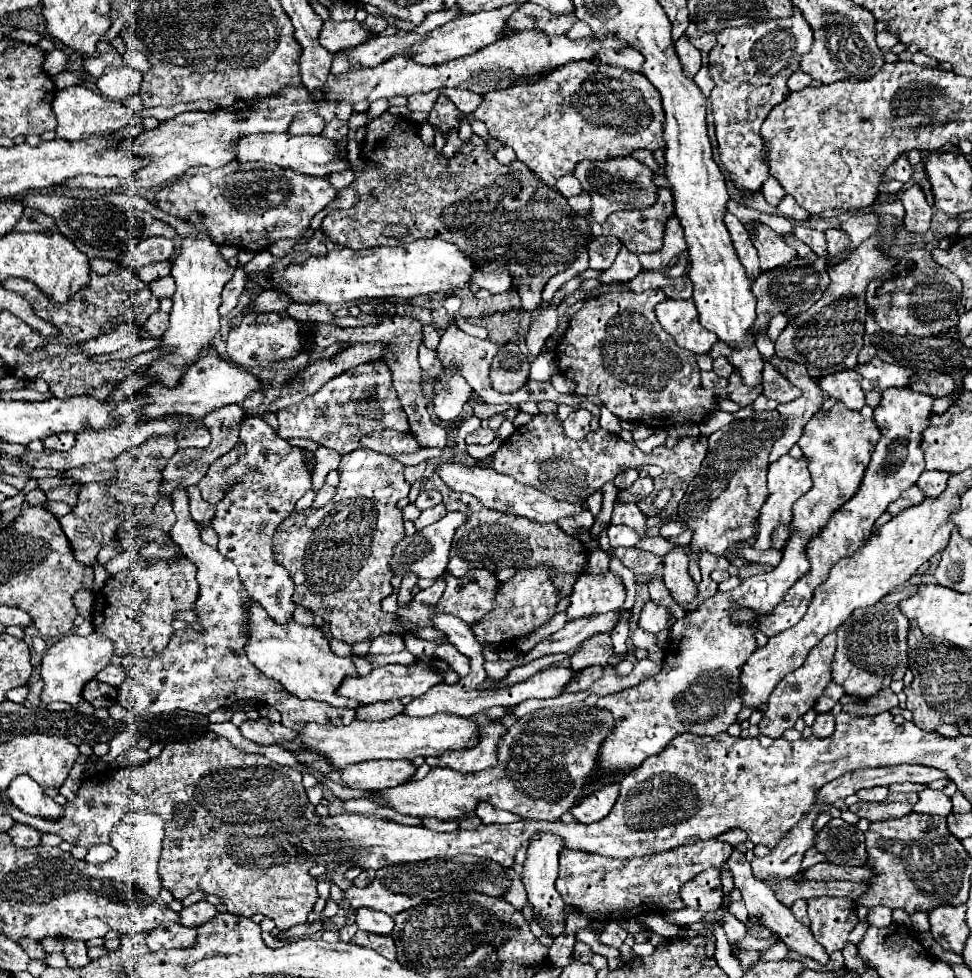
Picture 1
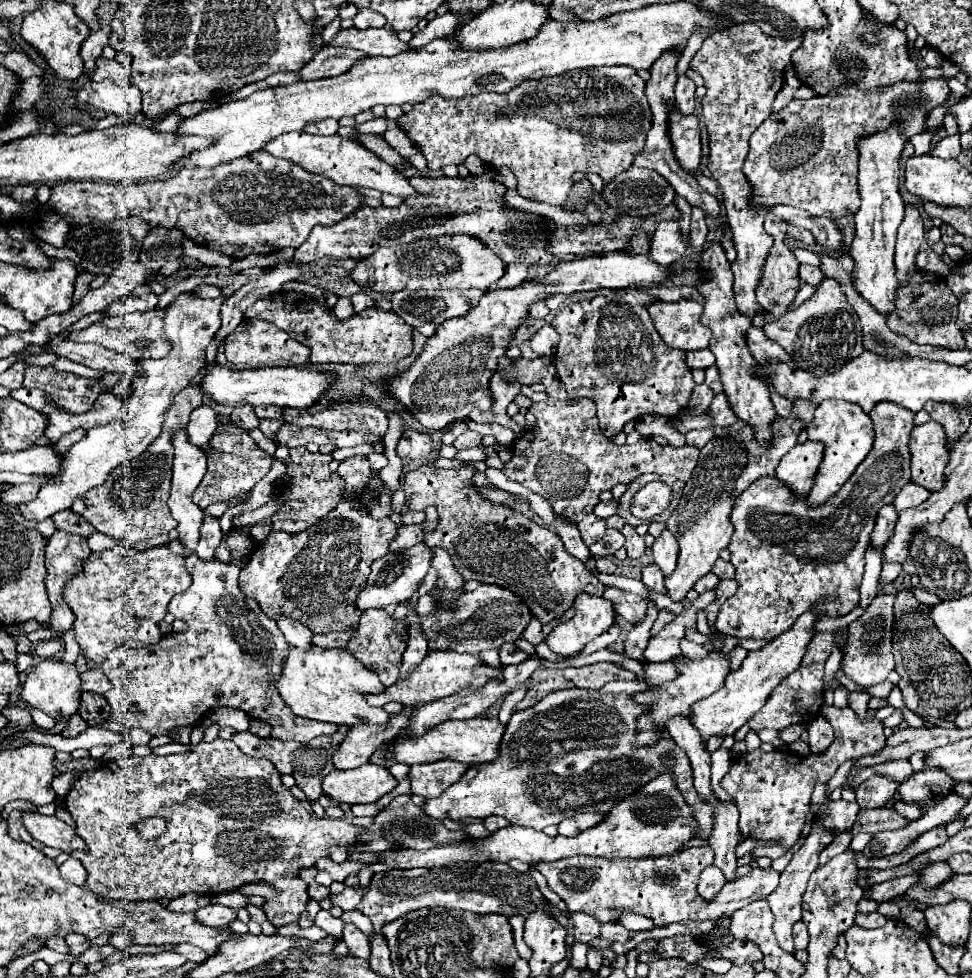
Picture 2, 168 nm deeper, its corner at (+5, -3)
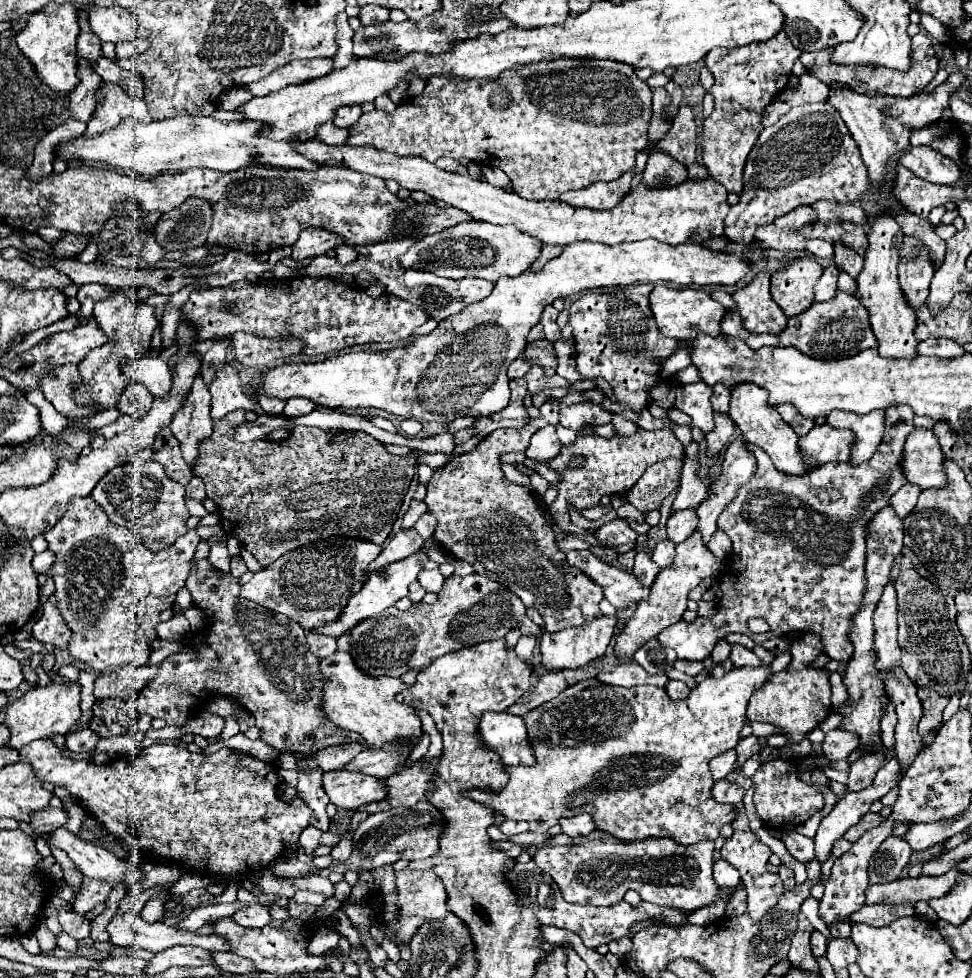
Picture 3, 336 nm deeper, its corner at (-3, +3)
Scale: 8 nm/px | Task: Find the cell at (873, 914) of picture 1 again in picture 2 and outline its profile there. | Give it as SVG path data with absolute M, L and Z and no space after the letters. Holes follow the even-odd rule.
M873 912L873 914L857 914L855 916L855 924L861 926L861 928L881 928L885 926L887 918L881 916L879 912Z

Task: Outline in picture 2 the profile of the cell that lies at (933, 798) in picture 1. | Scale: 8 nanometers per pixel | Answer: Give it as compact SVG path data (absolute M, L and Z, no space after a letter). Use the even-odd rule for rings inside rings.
M895 802L895 804L893 804L893 808L895 808L901 816L905 816L905 818L909 818L909 820L917 820L917 818L923 814L923 810L921 810L921 806L919 806L919 804Z

